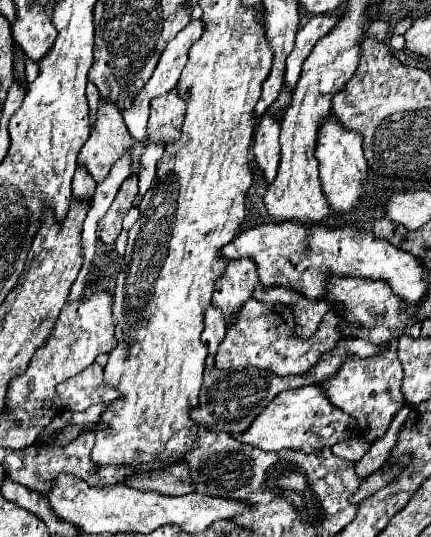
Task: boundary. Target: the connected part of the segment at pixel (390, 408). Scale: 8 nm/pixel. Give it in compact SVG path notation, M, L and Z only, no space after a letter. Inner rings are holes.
M391 339L389 349L379 357L373 359L349 357L335 377L323 381L323 387L333 405L347 411L351 417L359 421L363 439L375 443L387 433L391 421L405 405L405 399L401 397L401 381L403 381L403 367L397 359L397 339ZM361 369L365 371L361 373Z

